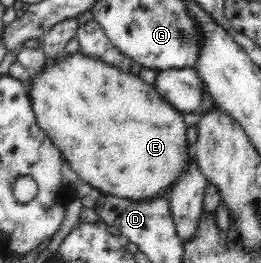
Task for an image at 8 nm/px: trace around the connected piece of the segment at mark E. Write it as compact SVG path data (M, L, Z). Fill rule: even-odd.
M77 51L69 56L47 58L26 86L36 124L58 147L79 180L92 185L95 190L128 199L153 197L171 187L192 153L186 143L187 127L183 114L170 106L153 85L98 57Z

